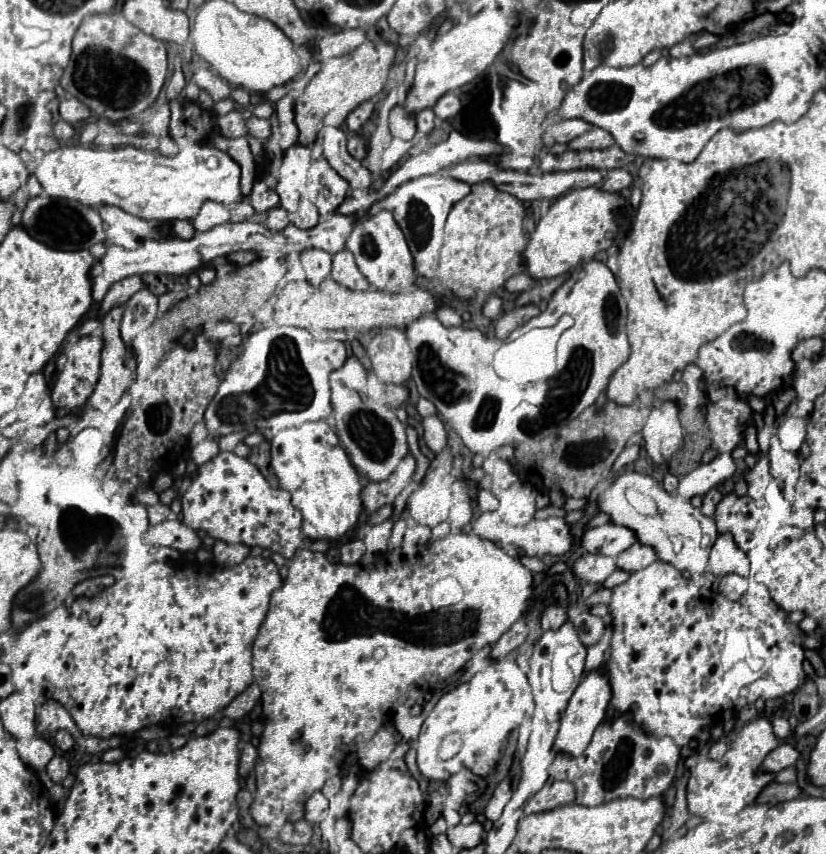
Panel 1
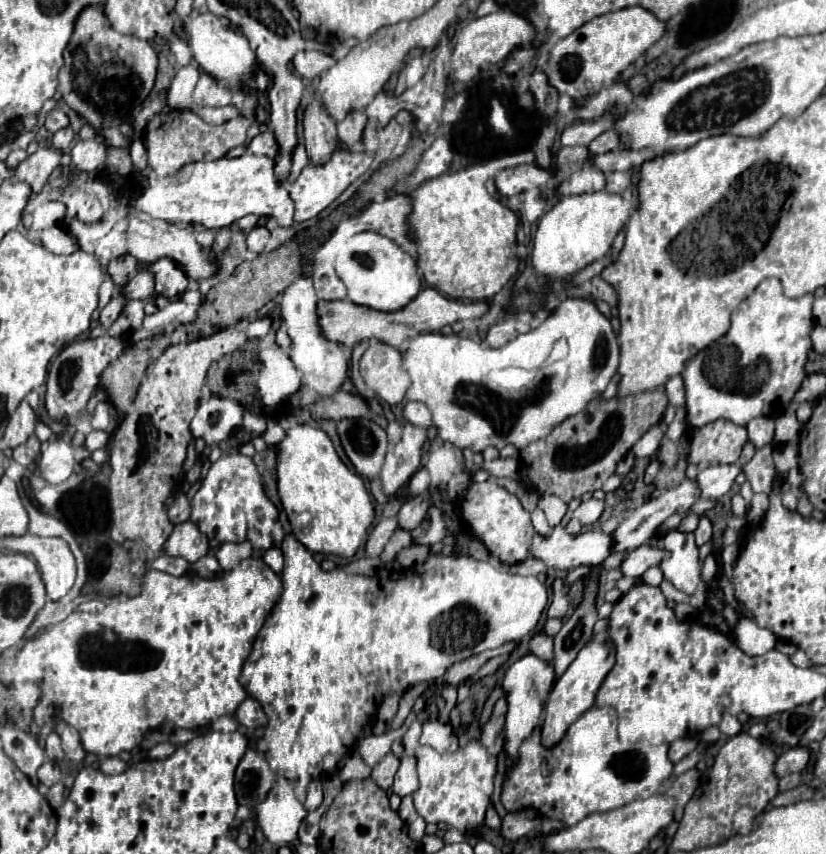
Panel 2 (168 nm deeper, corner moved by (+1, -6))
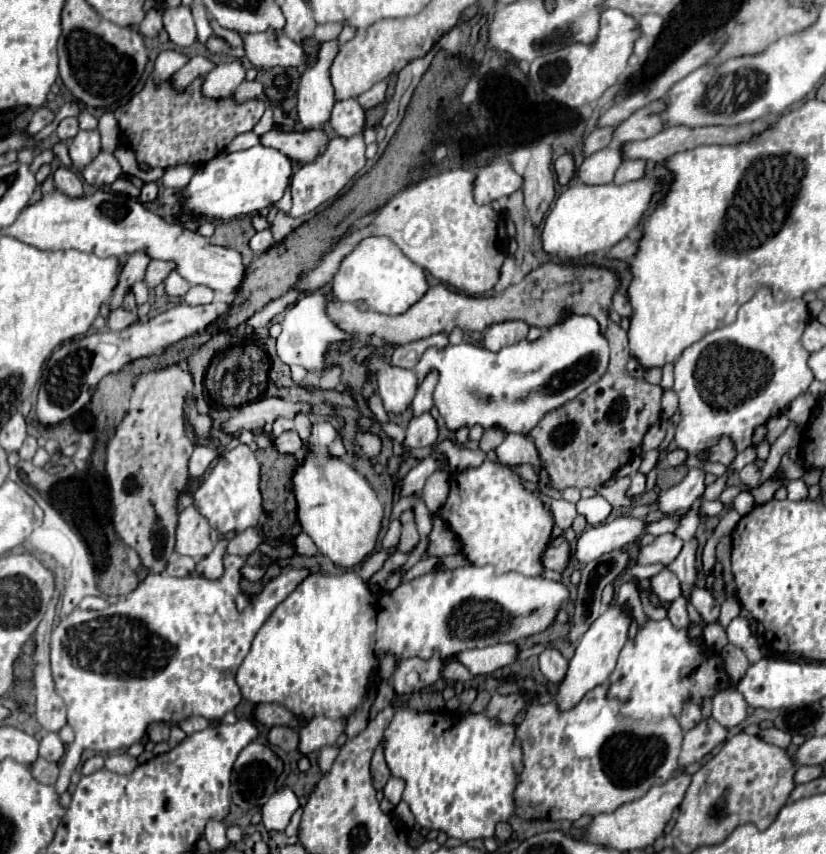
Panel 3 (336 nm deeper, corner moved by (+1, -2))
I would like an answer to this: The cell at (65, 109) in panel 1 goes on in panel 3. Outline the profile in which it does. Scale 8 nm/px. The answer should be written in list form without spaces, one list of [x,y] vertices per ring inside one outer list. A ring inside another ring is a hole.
[[[43,106],[43,108],[35,110],[35,114],[33,114],[31,122],[29,122],[29,128],[27,128],[27,132],[29,132],[29,134],[37,134],[39,130],[43,130],[43,128],[45,128],[47,124],[51,124],[53,120],[55,120],[55,112]]]

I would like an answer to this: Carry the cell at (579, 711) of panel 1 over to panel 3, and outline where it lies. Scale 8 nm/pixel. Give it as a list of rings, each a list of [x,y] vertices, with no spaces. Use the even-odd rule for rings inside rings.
[[[611,604],[609,610],[605,614],[601,614],[591,624],[587,634],[577,644],[573,658],[569,660],[569,668],[567,668],[565,678],[559,682],[559,686],[555,690],[554,699],[558,704],[557,708],[561,712],[571,710],[573,706],[577,706],[581,702],[581,698],[589,690],[593,690],[593,688],[597,688],[597,686],[601,686],[601,684],[605,684],[609,680],[609,676],[611,676],[611,672],[613,672],[613,668],[617,664],[617,656],[619,656],[623,644],[627,642],[629,624],[631,624],[629,616],[625,612],[621,612],[621,606],[615,606],[615,604]]]

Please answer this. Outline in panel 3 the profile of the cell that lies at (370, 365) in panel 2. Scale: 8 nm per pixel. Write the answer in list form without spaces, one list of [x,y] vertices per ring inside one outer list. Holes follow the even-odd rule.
[[[373,354],[367,362],[369,376],[377,382],[377,392],[383,400],[385,410],[391,414],[405,412],[417,392],[417,376],[413,370],[393,366],[383,356]]]

